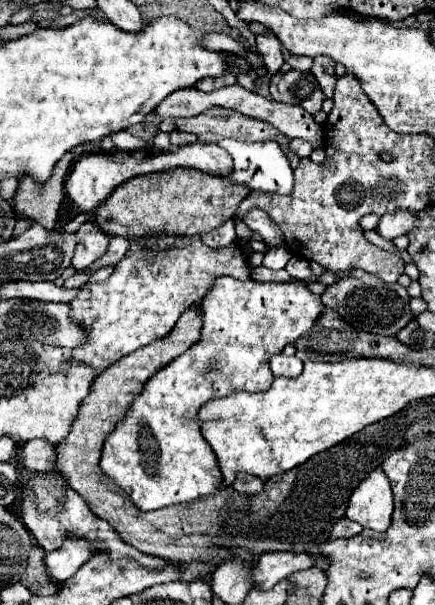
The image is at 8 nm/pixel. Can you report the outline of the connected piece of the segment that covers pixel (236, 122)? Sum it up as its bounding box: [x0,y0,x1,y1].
[176,107,300,169]

